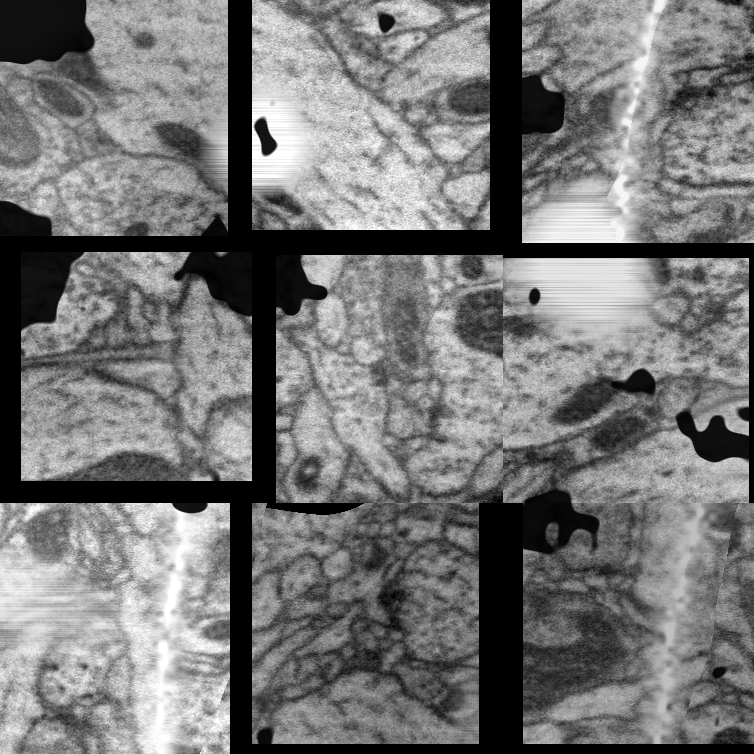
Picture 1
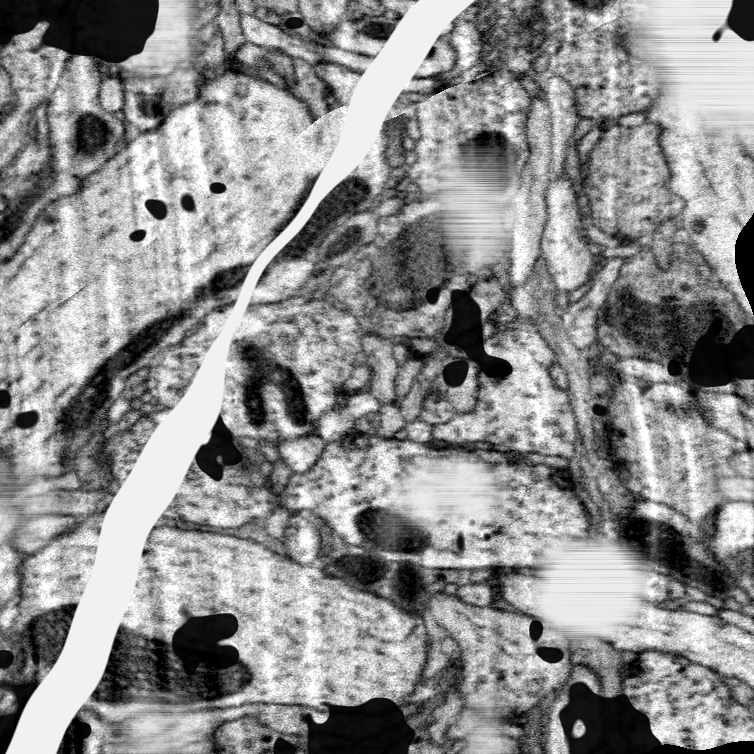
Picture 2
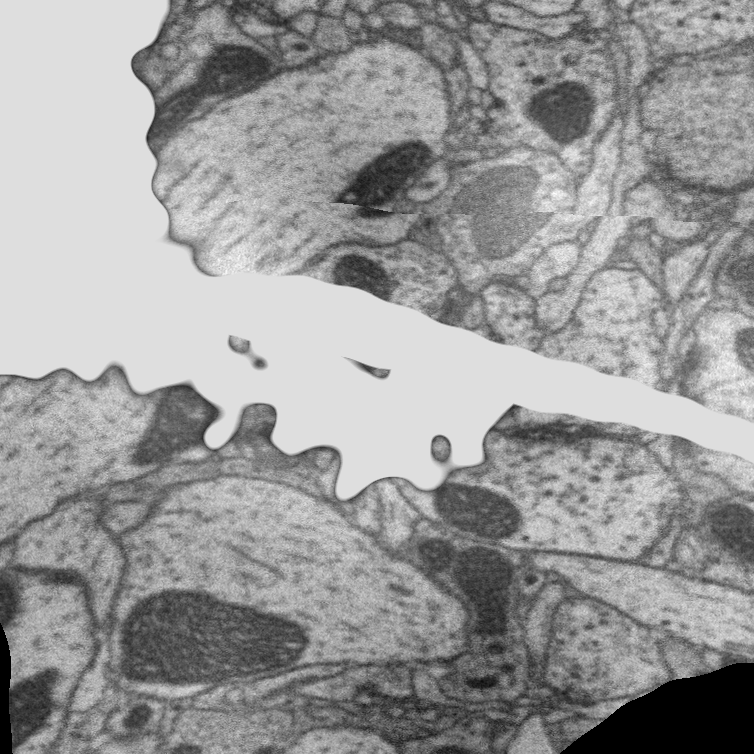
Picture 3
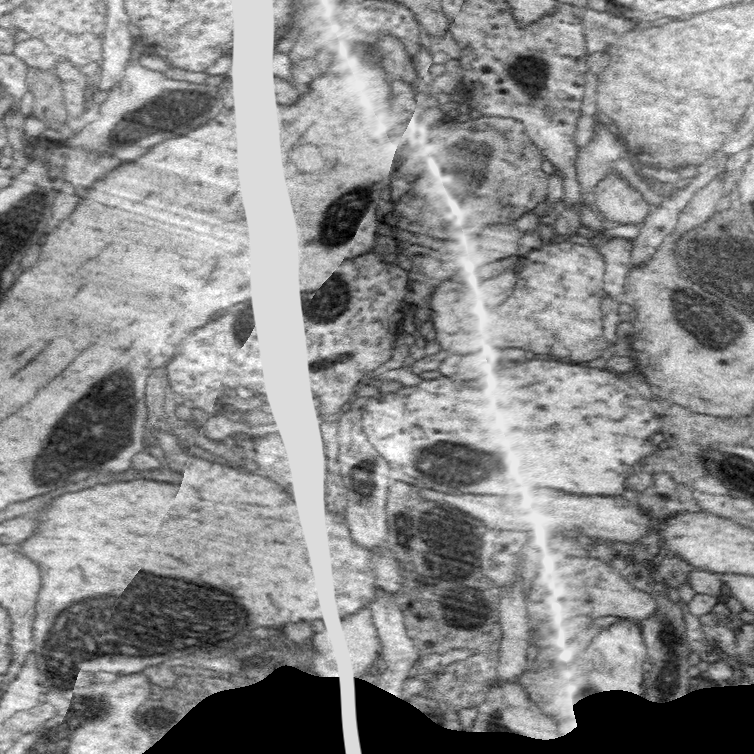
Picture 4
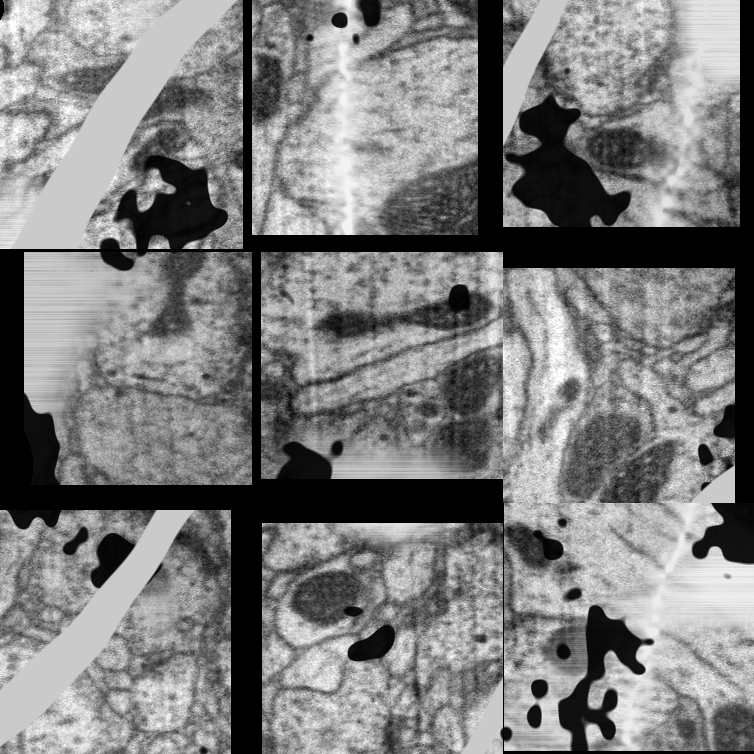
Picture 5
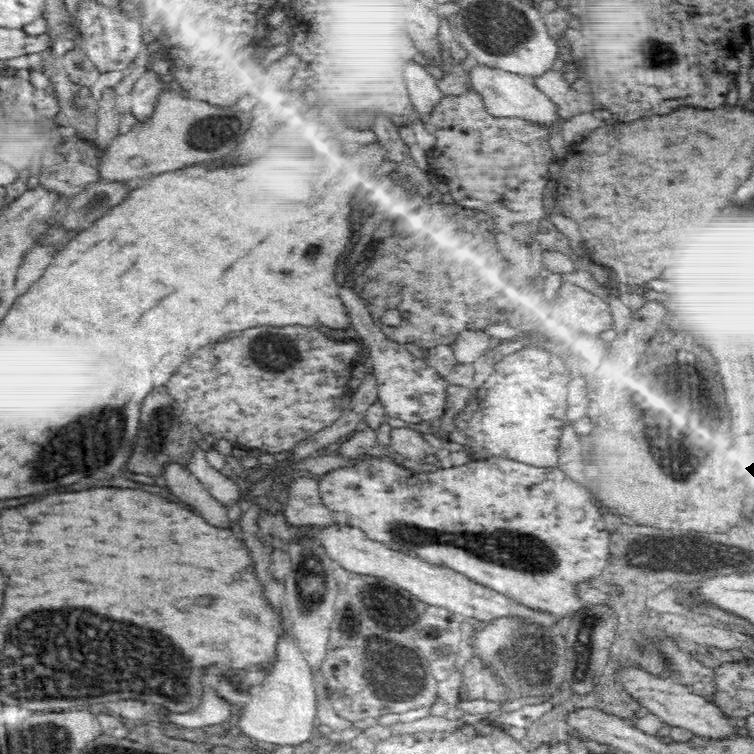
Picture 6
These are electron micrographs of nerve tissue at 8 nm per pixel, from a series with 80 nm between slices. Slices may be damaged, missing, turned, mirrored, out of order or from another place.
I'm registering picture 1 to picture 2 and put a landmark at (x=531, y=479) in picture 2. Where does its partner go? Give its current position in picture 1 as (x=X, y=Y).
(x=716, y=93)

